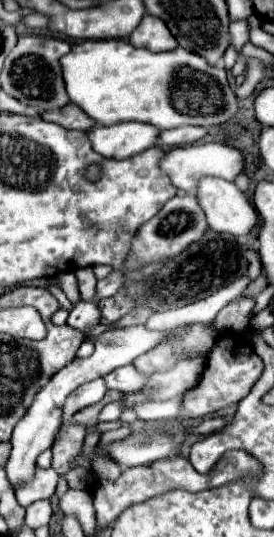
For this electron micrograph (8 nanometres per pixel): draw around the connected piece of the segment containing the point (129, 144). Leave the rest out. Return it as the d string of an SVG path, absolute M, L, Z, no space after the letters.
M122 122L114 126L94 126L88 136L98 154L104 158L130 158L158 142L158 128L138 122Z

